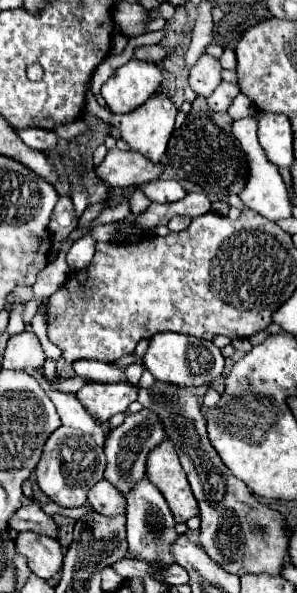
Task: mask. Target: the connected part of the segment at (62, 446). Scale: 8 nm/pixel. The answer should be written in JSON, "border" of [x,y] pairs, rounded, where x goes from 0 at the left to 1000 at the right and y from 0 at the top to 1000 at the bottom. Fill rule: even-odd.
{"border":[[[199,720],[192,727],[178,727],[178,734],[158,740],[152,747],[152,761],[138,767],[138,777],[125,781],[125,815],[138,821],[138,828],[152,835],[165,835],[199,855],[279,855],[293,845],[293,828],[300,821],[313,821],[327,811],[347,808],[347,794],[354,794],[354,764],[347,754],[327,754],[327,747],[279,727],[239,723],[239,720]]]}

